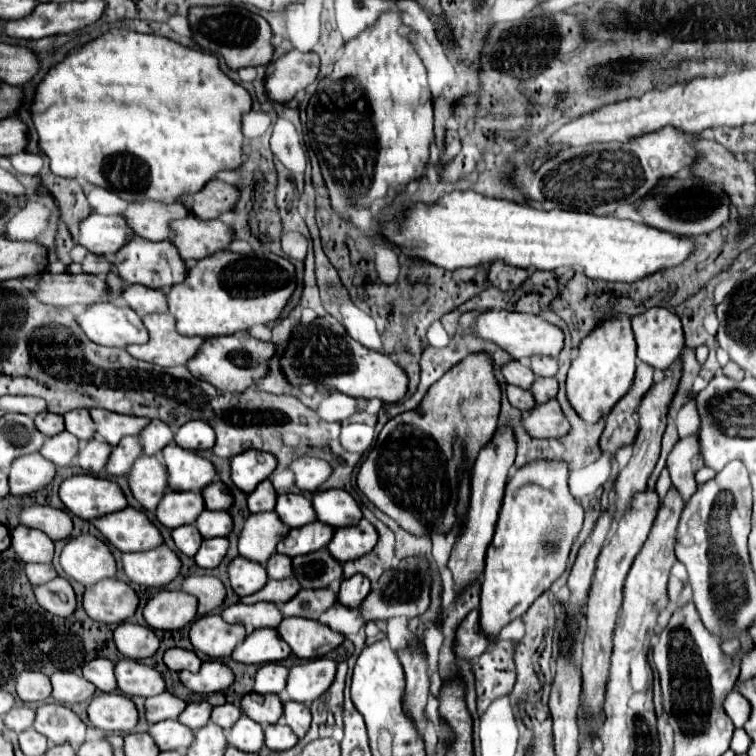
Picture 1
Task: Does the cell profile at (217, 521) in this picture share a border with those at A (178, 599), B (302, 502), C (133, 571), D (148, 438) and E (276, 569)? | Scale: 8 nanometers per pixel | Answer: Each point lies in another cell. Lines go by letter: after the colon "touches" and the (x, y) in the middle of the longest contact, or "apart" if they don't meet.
A: apart
B: apart
C: apart
D: apart
E: apart

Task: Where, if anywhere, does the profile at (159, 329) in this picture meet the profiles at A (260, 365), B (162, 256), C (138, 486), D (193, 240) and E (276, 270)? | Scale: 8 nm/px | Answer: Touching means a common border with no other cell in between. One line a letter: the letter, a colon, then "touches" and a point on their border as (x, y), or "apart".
A: touches (196, 352)
B: apart
C: apart
D: apart
E: touches (183, 333)

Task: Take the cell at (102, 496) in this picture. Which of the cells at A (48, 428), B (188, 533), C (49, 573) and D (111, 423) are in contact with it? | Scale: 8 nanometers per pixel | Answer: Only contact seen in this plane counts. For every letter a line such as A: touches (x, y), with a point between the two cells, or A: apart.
A: apart
B: apart
C: apart
D: apart

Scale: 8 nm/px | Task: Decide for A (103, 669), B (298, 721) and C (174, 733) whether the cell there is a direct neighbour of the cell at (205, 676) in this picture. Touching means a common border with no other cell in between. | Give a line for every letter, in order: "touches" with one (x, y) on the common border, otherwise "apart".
A: apart
B: apart
C: apart

